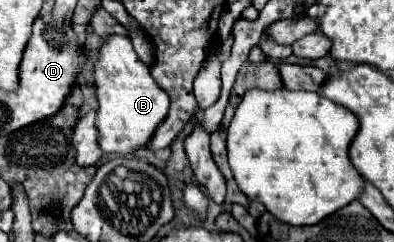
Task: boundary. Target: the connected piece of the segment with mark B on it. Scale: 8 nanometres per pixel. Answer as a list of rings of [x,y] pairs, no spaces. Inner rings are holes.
[[[109,34],[107,38],[103,38],[101,48],[97,52],[95,66],[93,66],[93,76],[95,76],[95,92],[97,92],[97,102],[99,102],[97,130],[101,134],[101,138],[99,138],[101,150],[105,154],[129,154],[139,146],[147,146],[147,140],[149,140],[151,132],[155,132],[157,124],[167,114],[169,98],[167,98],[165,90],[161,90],[155,84],[155,80],[149,74],[149,66],[139,60],[139,56],[135,54],[135,50],[131,46],[131,40],[127,36]]]

